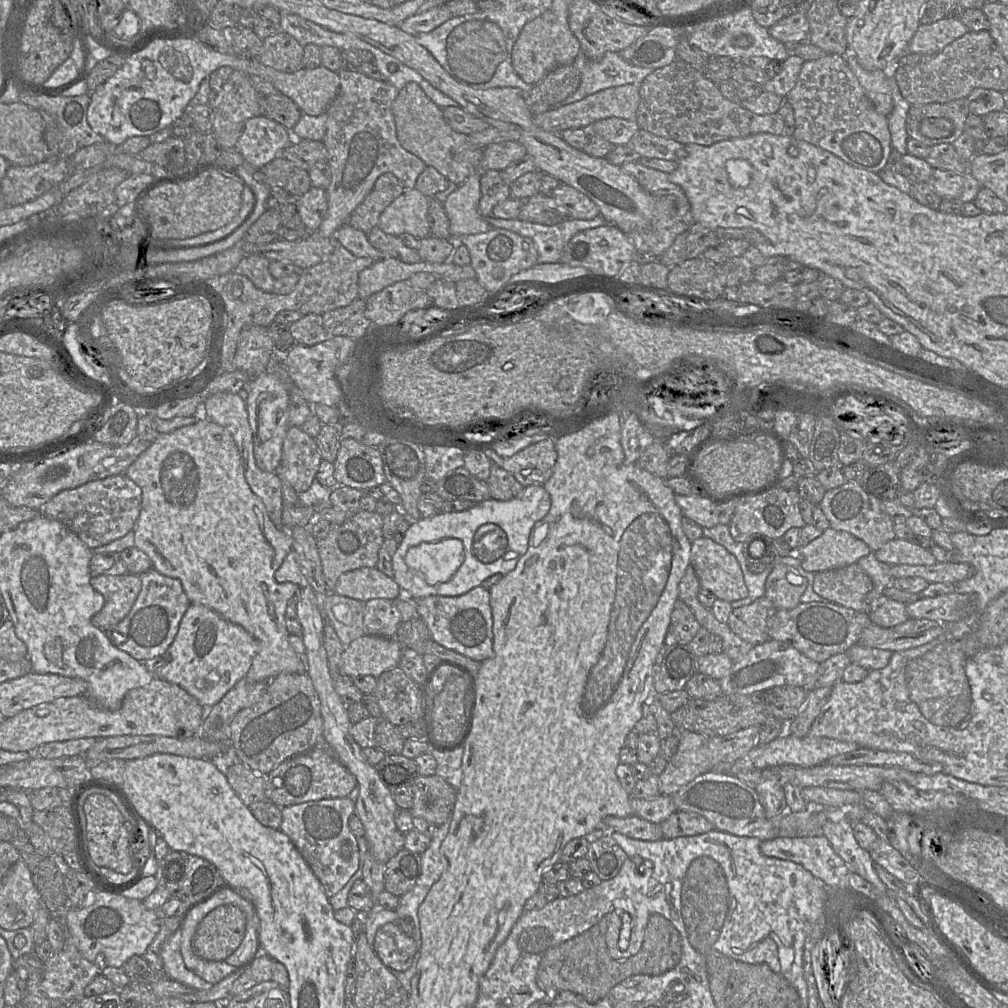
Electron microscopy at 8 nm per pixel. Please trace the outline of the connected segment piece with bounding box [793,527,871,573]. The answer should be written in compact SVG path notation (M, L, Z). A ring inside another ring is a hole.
M829 527L804 547L795 551L803 569L818 573L857 563L871 550L862 540L852 534Z

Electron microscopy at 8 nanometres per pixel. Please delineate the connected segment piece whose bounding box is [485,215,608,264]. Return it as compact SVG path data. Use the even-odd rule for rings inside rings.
M600 215L592 220L566 219L555 225L543 225L516 219L485 217L491 228L503 228L530 238L538 252L537 264L560 262L562 251L577 233L606 225Z

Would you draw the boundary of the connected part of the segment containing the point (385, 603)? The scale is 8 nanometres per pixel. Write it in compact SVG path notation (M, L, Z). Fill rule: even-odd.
M371 599L364 603L364 631L366 635L395 638L401 614L394 600Z

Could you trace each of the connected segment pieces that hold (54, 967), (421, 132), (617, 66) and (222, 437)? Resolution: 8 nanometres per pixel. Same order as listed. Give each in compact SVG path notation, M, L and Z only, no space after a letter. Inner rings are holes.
M66 926L66 939L59 952L53 952L44 962L41 992L50 999L81 999L84 989L102 969L85 959L70 936Z
M341 69L339 91L325 114L326 132L322 140L328 153L331 182L326 190L328 207L316 233L320 237L334 237L336 231L347 224L353 210L372 190L375 181L385 173L395 175L404 190L415 187L418 176L426 166L432 166L449 182L462 184L468 176L479 172L483 149L469 143L468 135L454 131L443 117L443 108L437 106L415 82L401 90L383 80L376 80L360 71Z
M613 51L605 53L600 60L591 60L581 52L573 64L581 73L580 85L558 106L580 101L607 88L642 83L655 70L632 65Z
M198 415L194 424L180 427L170 433L159 436L124 473L142 490L142 503L140 514L133 529L135 547L145 552L153 563L153 569L159 573L178 579L184 588L191 603L206 606L226 620L242 626L259 643L259 651L253 659L245 679L247 682L270 681L281 673L303 674L307 672L305 655L298 655L289 642L289 632L285 622L285 611L288 601L297 591L297 585L292 582L279 583L275 580L275 572L281 566L285 557L293 550L293 538L289 530L277 528L269 518L262 500L251 490L246 481L244 468L236 443L231 433L223 426Z

